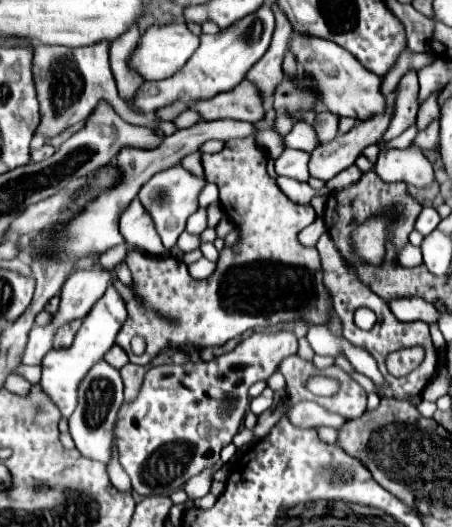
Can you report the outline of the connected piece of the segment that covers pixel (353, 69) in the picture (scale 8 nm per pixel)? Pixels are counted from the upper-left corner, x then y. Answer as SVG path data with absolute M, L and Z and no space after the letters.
M293 34L293 42L289 48L297 56L297 62L303 66L303 70L315 80L319 102L329 112L363 122L373 118L375 114L385 114L385 110L389 108L389 100L381 92L381 78L365 70L357 58L353 58L341 46L335 46L335 42L327 42L321 38L303 38L299 34Z

